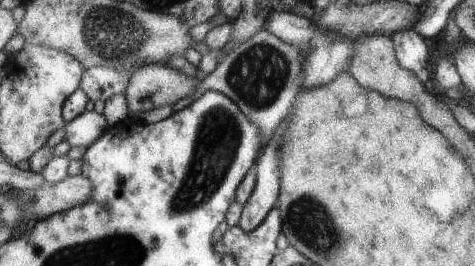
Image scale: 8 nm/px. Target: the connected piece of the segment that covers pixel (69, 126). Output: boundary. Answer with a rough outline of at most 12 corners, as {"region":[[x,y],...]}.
{"region":[[94,110],[65,123],[71,147],[94,143],[109,127]]}

